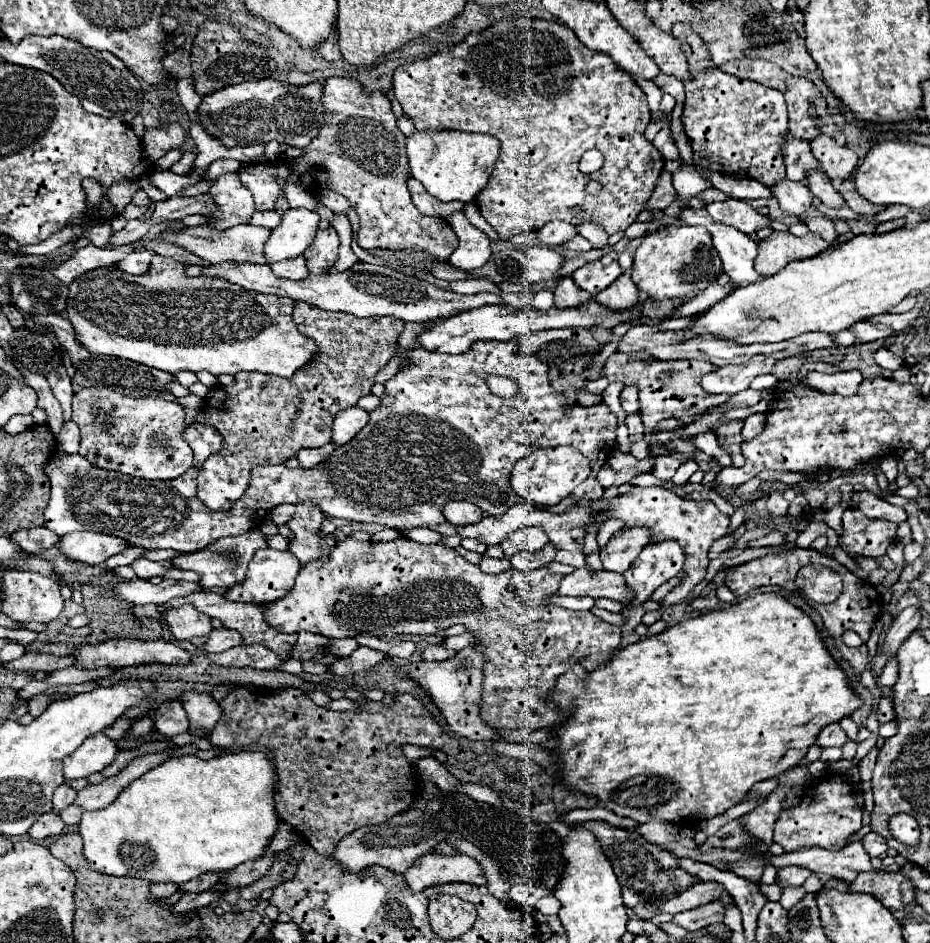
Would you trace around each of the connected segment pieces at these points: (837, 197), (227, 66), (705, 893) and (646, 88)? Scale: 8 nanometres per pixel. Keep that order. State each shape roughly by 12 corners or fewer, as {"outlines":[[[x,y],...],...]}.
{"outlines":[[[823,170],[807,172],[809,190],[827,206],[843,206]],[[205,20],[191,48],[199,96],[277,78],[269,48]],[[699,882],[665,900],[661,912],[685,912],[717,900],[725,888]],[[635,76],[639,88],[645,92],[653,120],[659,116],[661,92],[651,80]]]}

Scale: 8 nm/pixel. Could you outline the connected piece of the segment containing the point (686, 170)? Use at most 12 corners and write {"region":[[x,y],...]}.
{"region":[[683,164],[673,172],[673,184],[681,204],[701,190],[711,180],[699,170]]}

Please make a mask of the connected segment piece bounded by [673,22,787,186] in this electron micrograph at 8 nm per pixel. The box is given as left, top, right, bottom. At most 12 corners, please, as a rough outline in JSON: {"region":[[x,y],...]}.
{"region":[[693,50],[685,134],[693,164],[765,186],[785,178],[779,90]]}

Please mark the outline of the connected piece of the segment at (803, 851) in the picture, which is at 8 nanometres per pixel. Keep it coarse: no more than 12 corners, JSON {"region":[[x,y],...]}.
{"region":[[861,840],[835,852],[821,846],[773,856],[777,870],[795,864],[851,884],[873,870]]}

